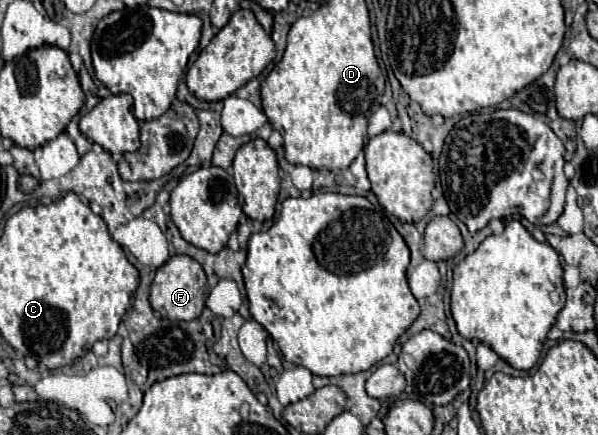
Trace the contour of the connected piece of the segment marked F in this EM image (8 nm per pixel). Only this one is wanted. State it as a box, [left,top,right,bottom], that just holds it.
[151,254,207,320]

